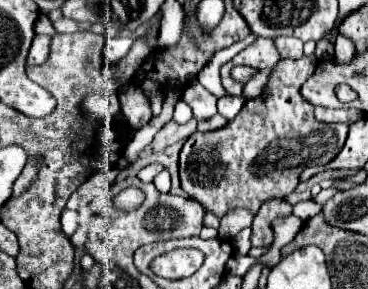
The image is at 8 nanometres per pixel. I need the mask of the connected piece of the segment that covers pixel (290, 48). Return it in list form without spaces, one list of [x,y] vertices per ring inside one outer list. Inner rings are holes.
[[[280,36],[274,40],[278,52],[282,58],[300,58],[302,56],[302,40],[290,38],[290,36]]]

